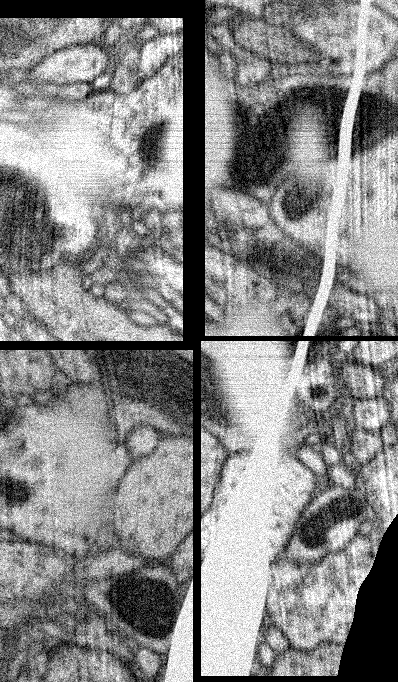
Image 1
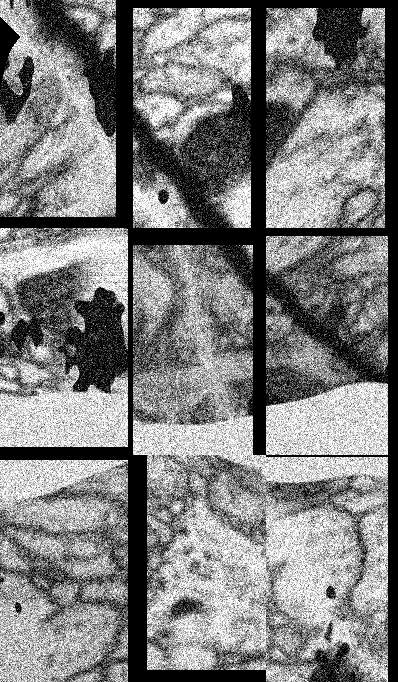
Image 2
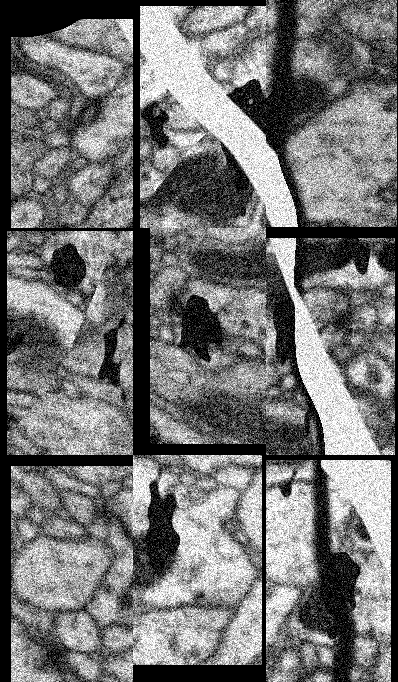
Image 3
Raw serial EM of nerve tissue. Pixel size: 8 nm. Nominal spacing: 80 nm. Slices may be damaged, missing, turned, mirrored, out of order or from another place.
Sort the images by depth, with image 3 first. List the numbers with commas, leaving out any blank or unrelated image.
3, 1, 2

